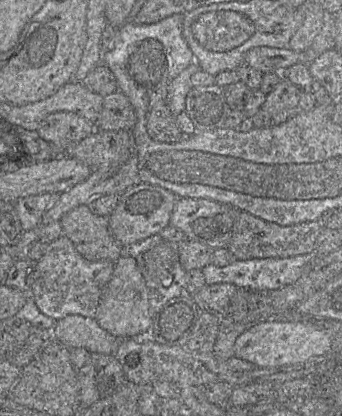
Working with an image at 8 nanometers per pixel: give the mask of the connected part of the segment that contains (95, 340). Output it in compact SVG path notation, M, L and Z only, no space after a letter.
M68 315L56 321L51 337L70 349L85 348L93 355L114 355L120 340L104 330L95 318Z

